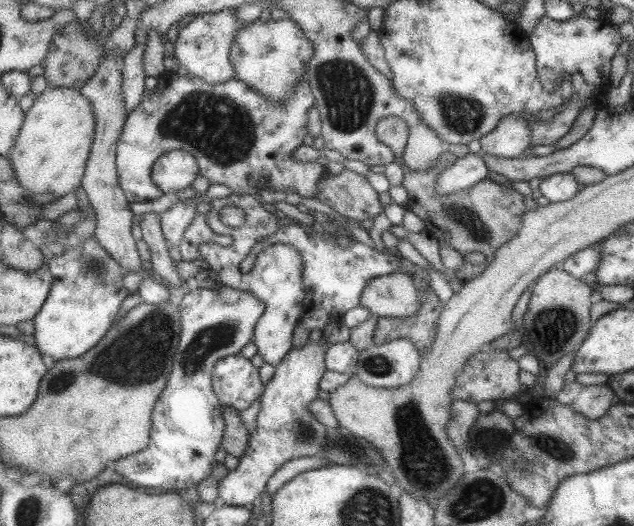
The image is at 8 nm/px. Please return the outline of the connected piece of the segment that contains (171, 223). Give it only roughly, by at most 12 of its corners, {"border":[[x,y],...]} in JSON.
{"border":[[191,199],[171,204],[160,214],[167,247],[179,245],[196,216]]}

